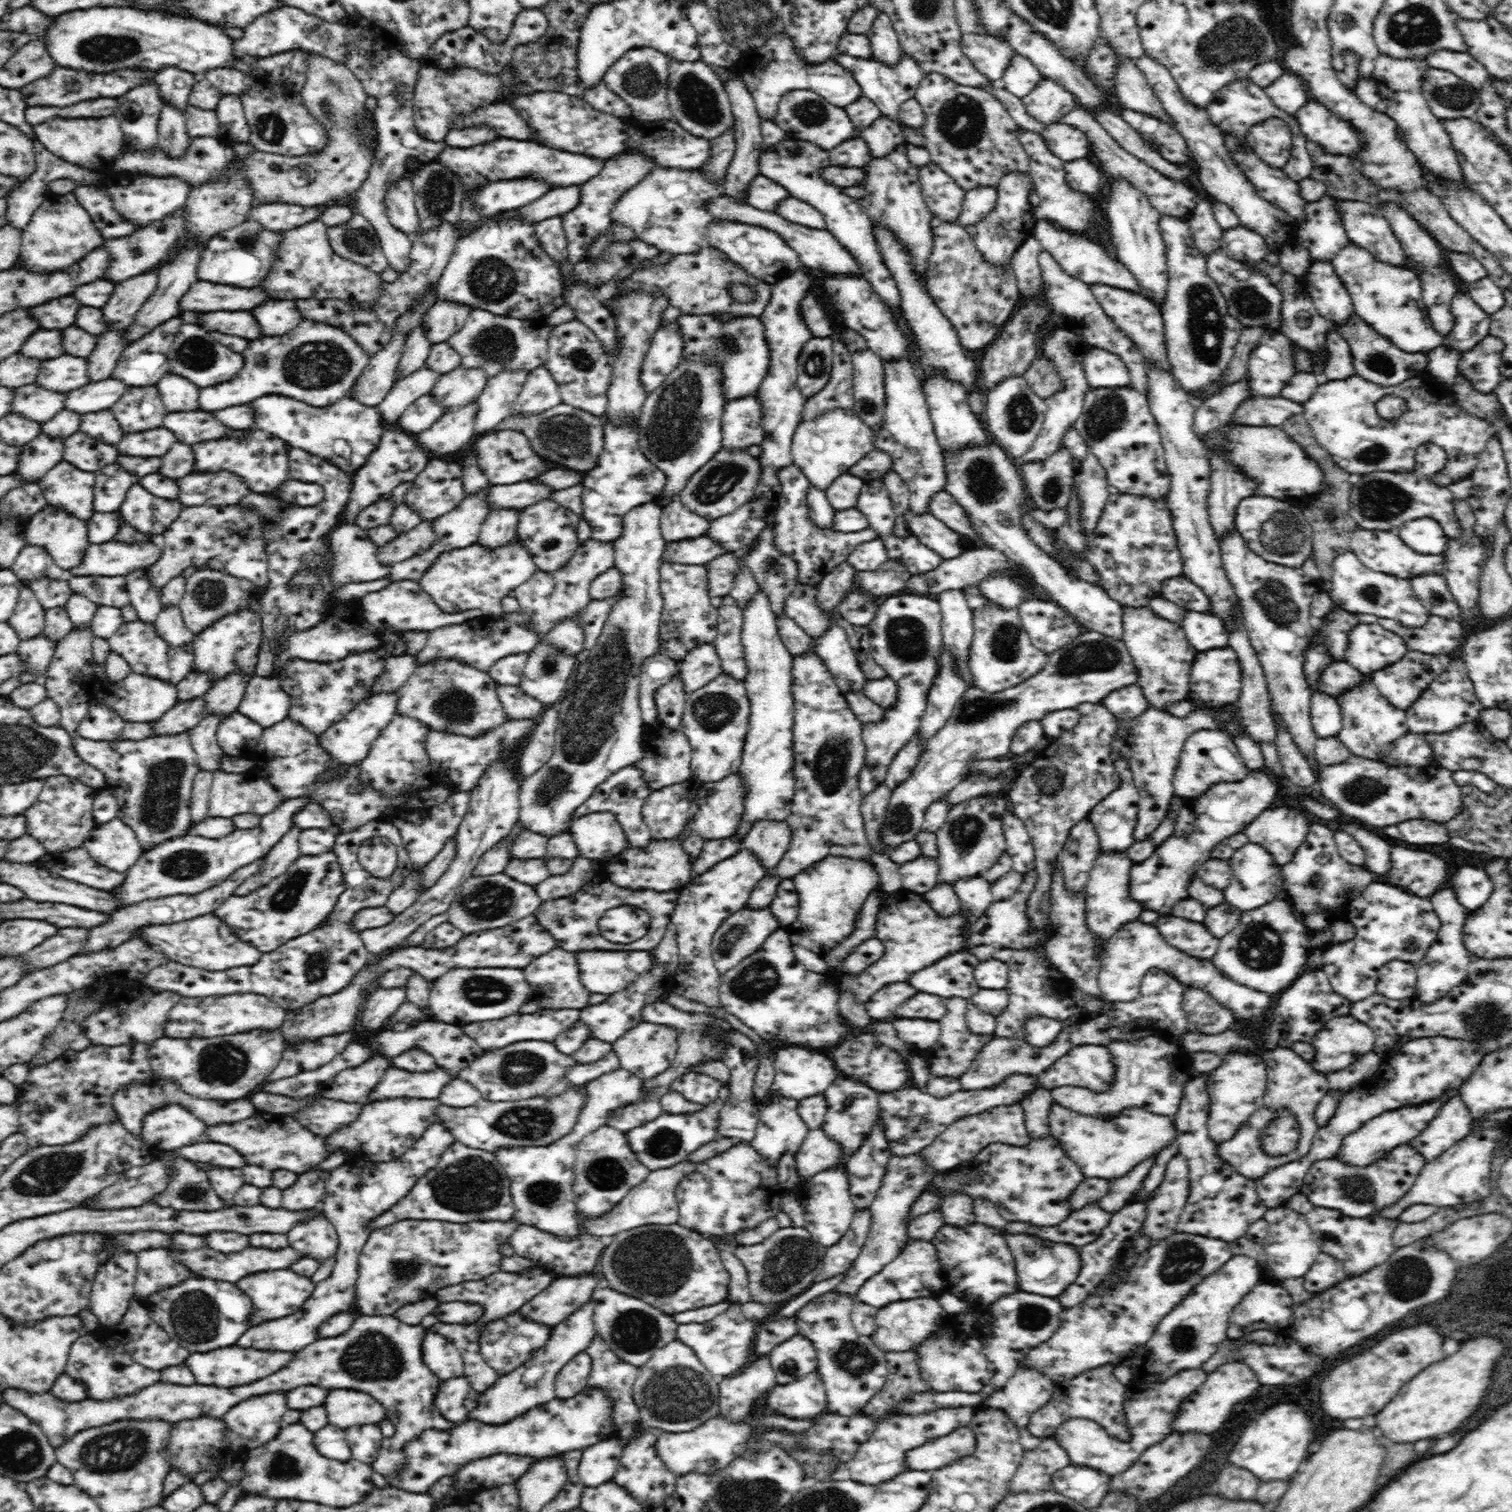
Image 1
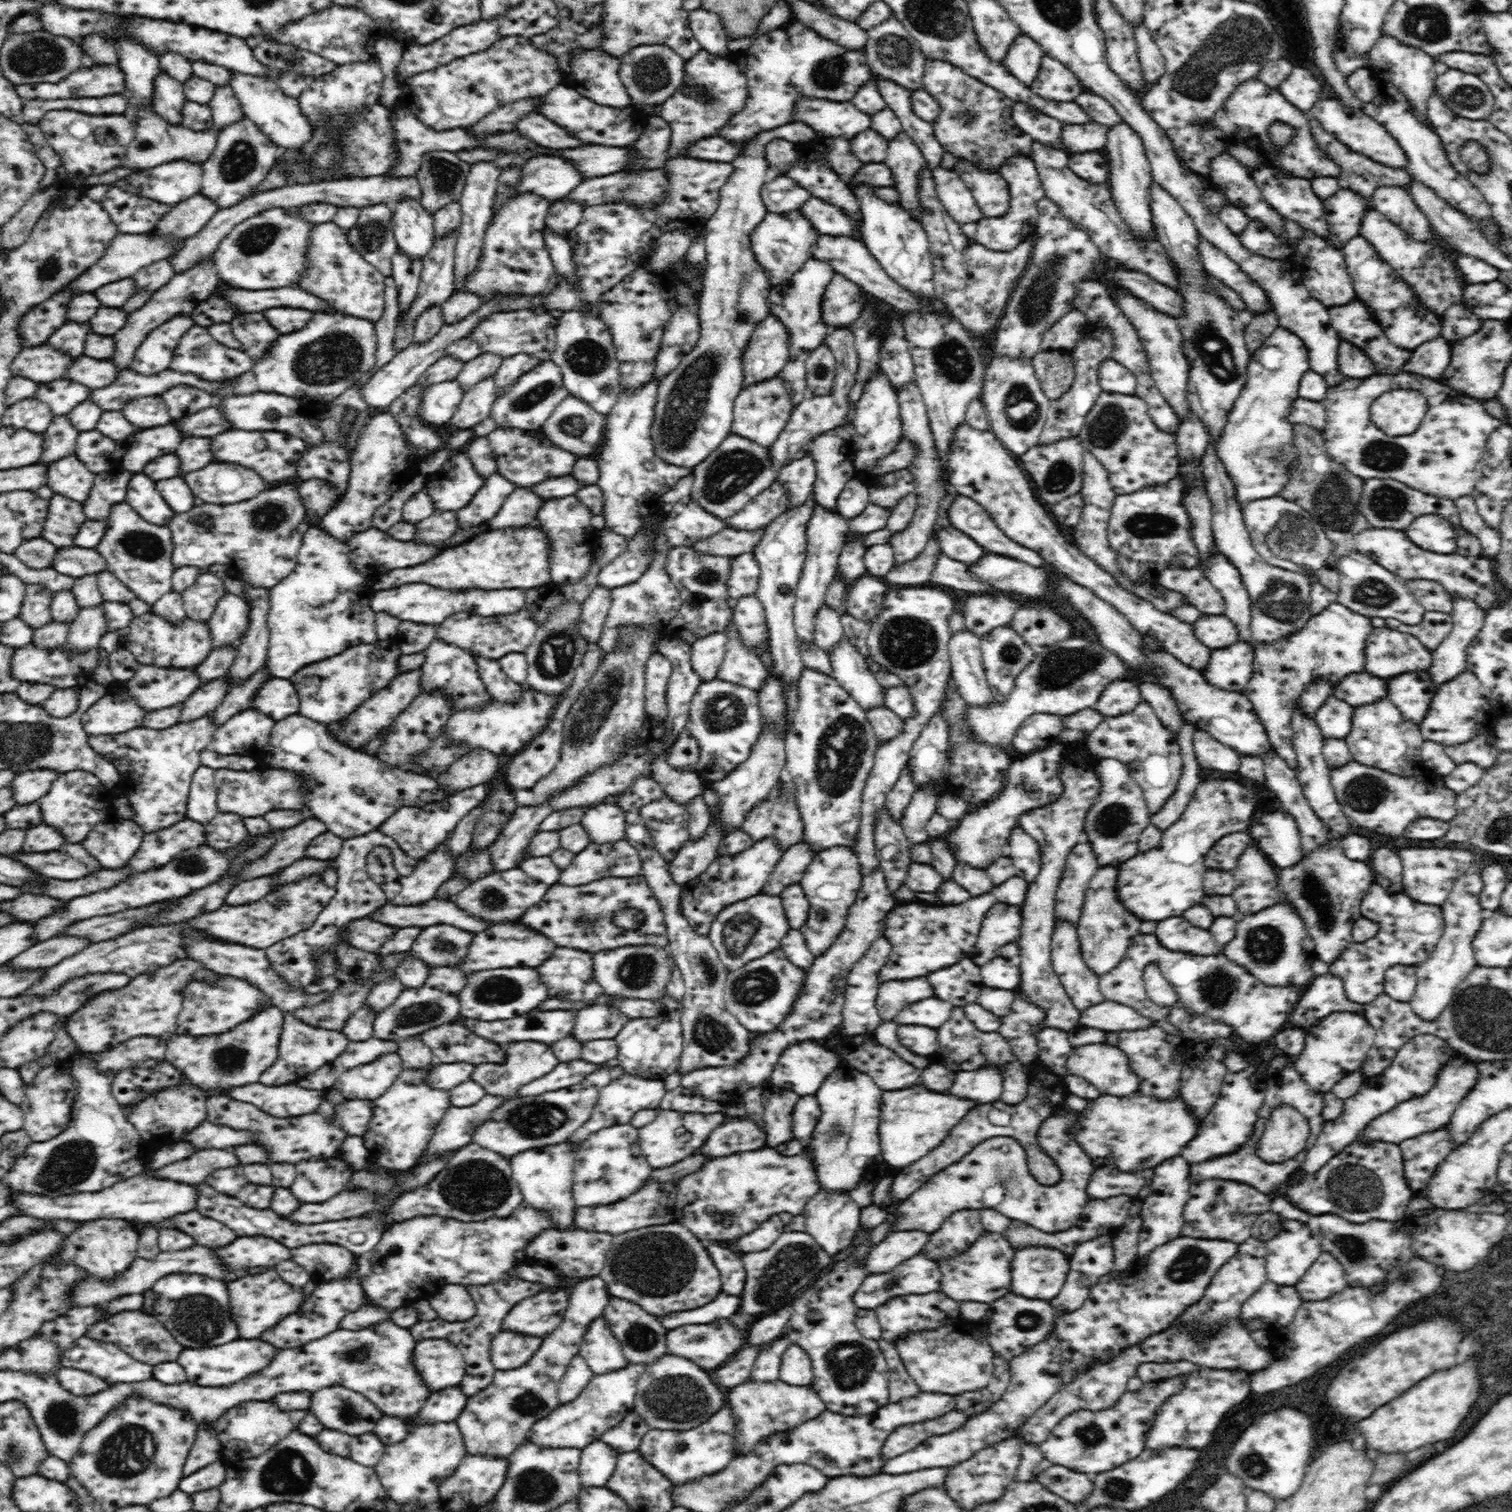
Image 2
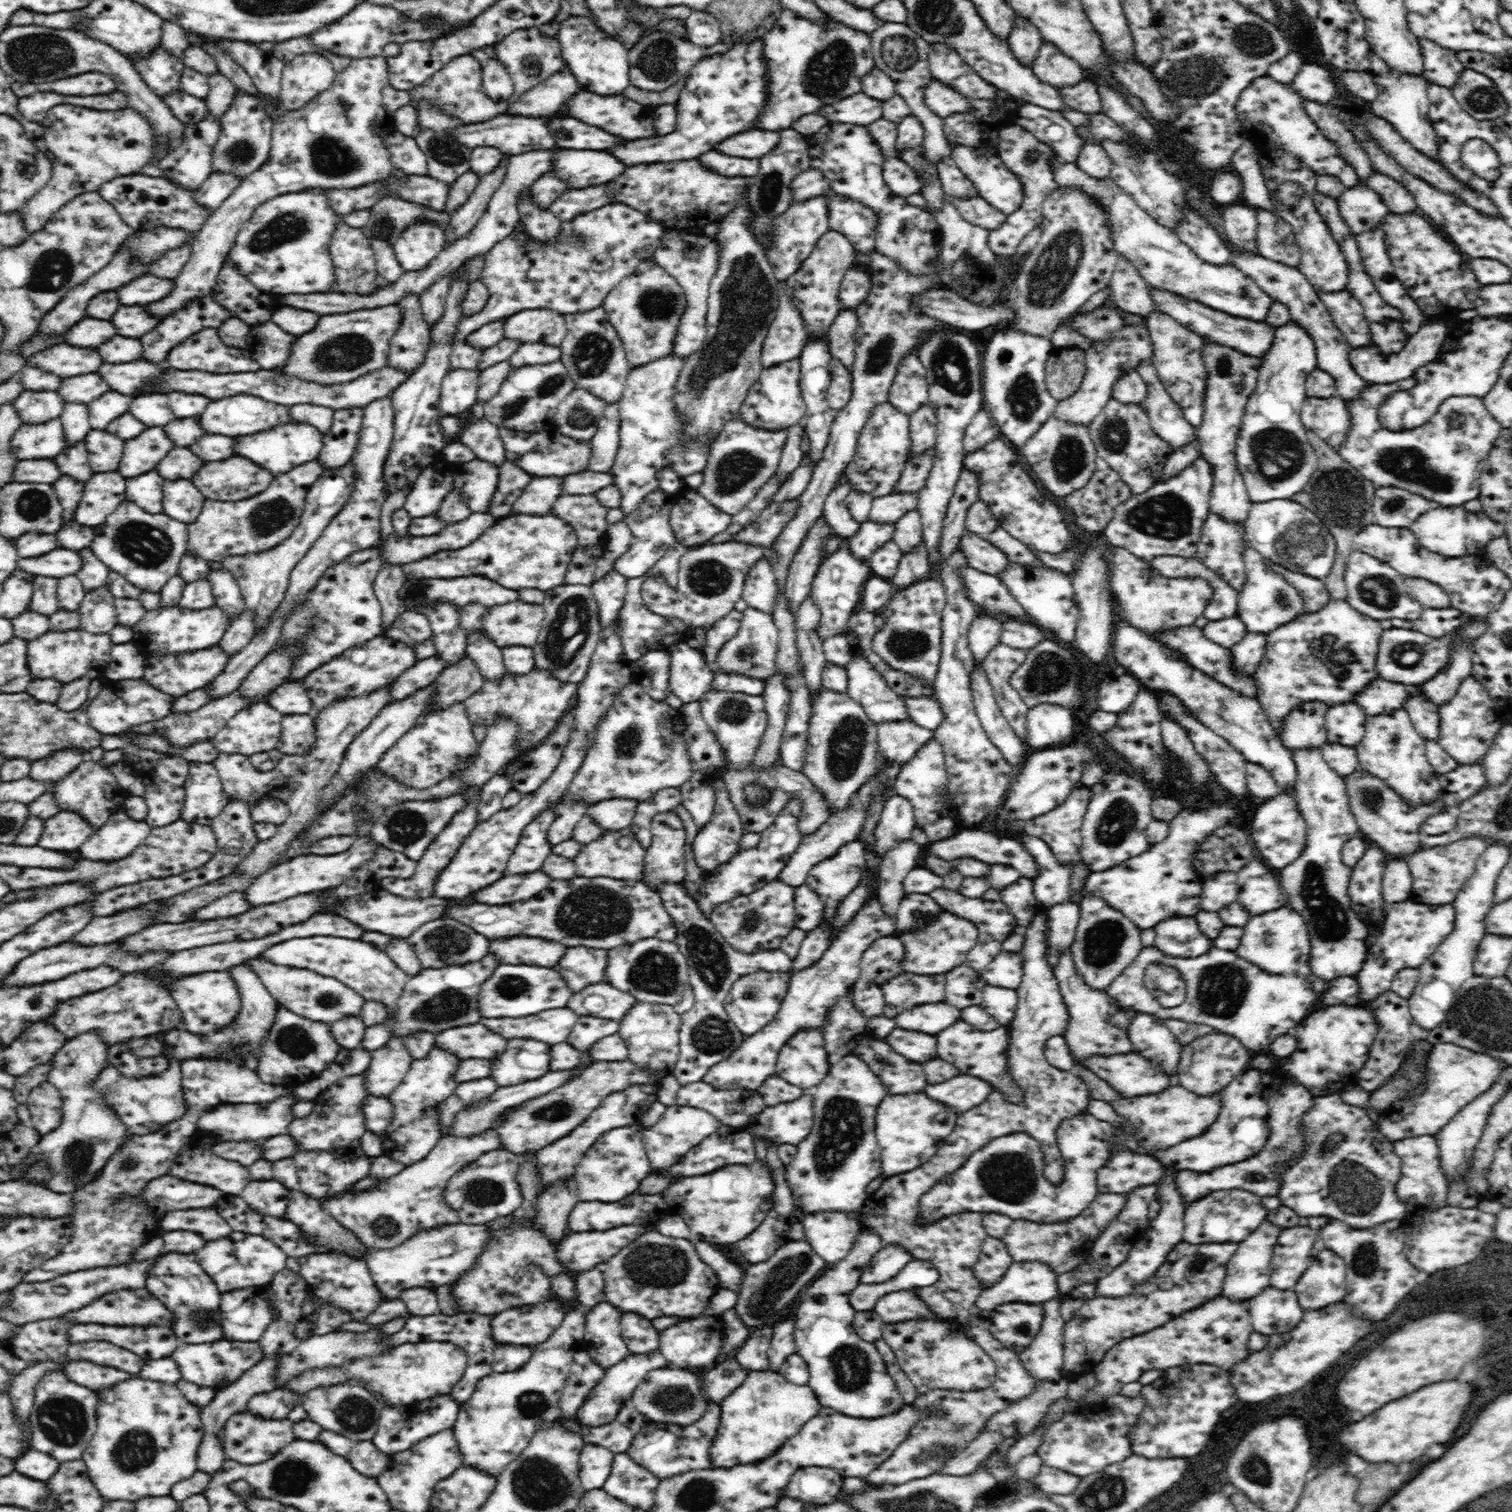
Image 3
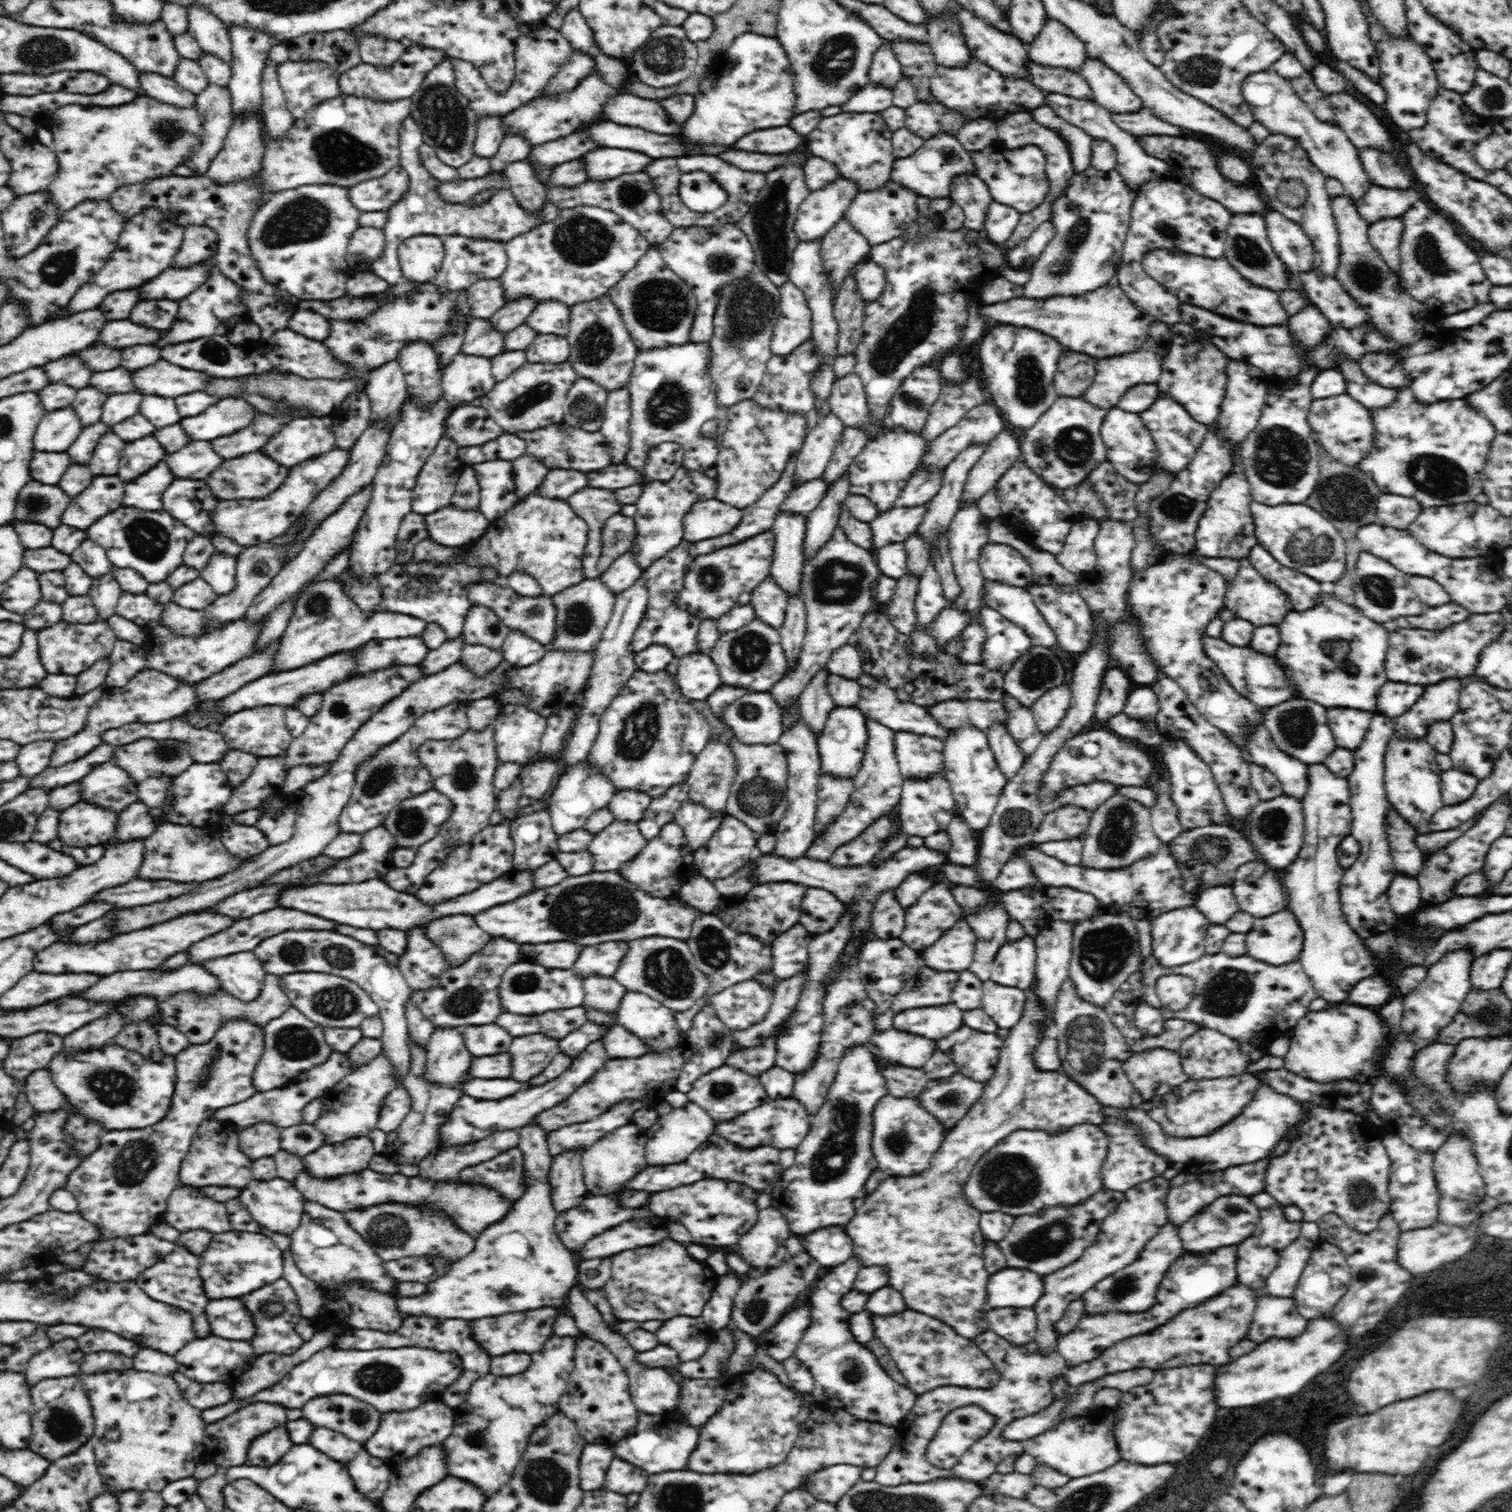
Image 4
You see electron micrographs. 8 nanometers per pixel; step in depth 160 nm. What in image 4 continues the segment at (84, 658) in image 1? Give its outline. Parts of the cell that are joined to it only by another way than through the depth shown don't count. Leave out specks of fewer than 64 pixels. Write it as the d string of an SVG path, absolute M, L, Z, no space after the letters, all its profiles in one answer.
M113 571L93 580L87 594L91 596L93 605L97 610L98 621L107 621L110 616L116 614L117 602L122 592L118 581L114 578Z

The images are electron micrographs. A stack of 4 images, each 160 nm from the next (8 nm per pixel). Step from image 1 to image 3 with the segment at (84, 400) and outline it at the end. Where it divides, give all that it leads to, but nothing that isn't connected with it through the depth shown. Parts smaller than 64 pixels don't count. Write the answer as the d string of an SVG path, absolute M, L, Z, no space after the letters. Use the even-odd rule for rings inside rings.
M610 203L600 208L578 214L570 222L560 224L560 232L554 242L532 239L525 234L510 234L498 241L489 252L484 254L486 264L480 274L479 282L488 287L490 298L478 314L465 316L458 322L458 332L454 343L465 340L470 334L486 324L506 319L521 310L547 308L556 310L560 315L575 314L584 310L603 307L606 296L627 278L643 262L653 258L656 247L660 246L667 228L647 214L624 203ZM386 365L380 370L358 377L356 380L344 384L325 386L324 384L306 382L295 376L278 374L273 370L264 370L262 368L256 372L210 374L210 372L202 372L200 370L176 370L176 368L169 367L155 382L156 390L154 390L154 393L168 395L172 392L186 392L186 394L202 394L202 396L206 396L210 400L220 400L220 398L226 398L226 396L250 394L281 406L292 407L297 404L312 404L330 407L335 411L344 408L363 408L376 400L390 397L393 391L410 375L406 371L400 371L390 365Z

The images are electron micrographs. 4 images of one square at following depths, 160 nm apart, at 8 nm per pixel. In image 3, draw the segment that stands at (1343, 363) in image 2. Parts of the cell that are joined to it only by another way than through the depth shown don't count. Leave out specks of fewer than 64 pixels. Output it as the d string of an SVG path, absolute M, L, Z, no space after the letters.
M1434 322L1434 324L1426 324L1416 336L1412 336L1407 340L1408 344L1404 346L1404 350L1394 354L1380 354L1380 350L1372 344L1372 346L1364 346L1364 348L1352 348L1349 361L1352 362L1352 368L1368 383L1379 385L1390 384L1391 382L1401 381L1410 377L1414 377L1416 370L1420 366L1426 366L1430 362L1434 362L1440 354L1440 346L1447 338L1444 322Z

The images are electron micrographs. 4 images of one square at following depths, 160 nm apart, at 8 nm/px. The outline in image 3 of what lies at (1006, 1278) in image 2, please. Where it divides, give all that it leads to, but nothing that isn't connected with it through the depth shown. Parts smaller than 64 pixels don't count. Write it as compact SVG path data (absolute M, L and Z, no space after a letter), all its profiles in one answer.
M986 1238L982 1244L980 1258L974 1266L974 1274L984 1288L994 1286L1006 1274L1008 1266L1012 1264L1012 1256L1008 1254L1006 1246L998 1238Z

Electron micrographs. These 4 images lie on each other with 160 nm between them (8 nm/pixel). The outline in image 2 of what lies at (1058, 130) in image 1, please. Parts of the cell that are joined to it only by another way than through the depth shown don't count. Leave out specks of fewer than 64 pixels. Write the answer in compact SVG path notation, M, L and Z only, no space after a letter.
M1067 124L1063 126L1061 141L1068 157L1086 151L1104 151L1109 129L1103 124Z

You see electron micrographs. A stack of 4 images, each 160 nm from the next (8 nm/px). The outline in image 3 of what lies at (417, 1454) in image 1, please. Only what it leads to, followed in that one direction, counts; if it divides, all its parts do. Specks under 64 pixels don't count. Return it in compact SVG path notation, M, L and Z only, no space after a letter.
M652 1352L650 1355L632 1355L624 1358L614 1366L605 1369L604 1376L597 1382L597 1385L592 1388L583 1405L577 1410L575 1417L561 1417L556 1420L561 1423L568 1432L580 1434L582 1426L596 1426L608 1424L618 1416L622 1404L629 1400L635 1388L644 1382L645 1376L654 1369L664 1368L669 1366L669 1362L660 1352Z

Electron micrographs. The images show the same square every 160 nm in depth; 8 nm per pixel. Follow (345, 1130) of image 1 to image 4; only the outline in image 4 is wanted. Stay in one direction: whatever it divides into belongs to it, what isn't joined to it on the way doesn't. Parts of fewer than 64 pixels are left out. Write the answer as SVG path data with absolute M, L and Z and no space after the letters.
M458 1026L435 1027L425 1046L425 1080L440 1086L459 1087L472 1062L472 1054L464 1044Z

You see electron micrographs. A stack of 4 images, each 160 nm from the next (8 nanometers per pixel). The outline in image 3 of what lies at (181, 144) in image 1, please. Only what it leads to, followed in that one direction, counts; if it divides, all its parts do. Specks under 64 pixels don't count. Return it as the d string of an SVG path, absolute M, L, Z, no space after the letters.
M158 46L142 59L136 59L136 70L140 70L143 81L162 99L180 88L180 78L186 67L182 59L176 59L172 53Z

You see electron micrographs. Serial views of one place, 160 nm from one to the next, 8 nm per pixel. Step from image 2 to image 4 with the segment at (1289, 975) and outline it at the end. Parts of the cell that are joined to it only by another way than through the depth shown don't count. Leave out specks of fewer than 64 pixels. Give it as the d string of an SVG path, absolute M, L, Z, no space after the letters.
M1289 909L1281 910L1278 914L1272 914L1268 918L1256 918L1252 930L1246 934L1246 955L1272 966L1296 962L1299 960L1300 951L1303 949L1303 940L1300 923L1292 911Z

